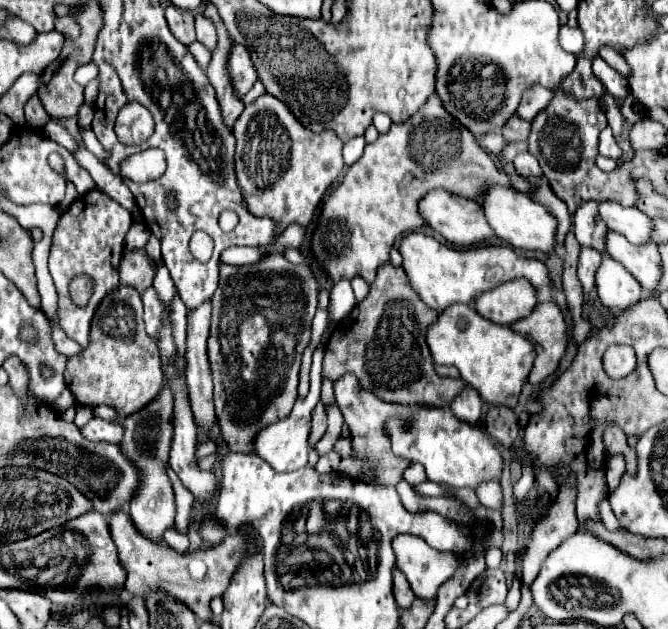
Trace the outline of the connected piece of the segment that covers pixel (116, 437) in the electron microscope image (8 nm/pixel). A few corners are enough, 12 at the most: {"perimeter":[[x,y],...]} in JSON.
{"perimeter":[[97,416],[81,428],[93,442],[121,442],[123,428]]}

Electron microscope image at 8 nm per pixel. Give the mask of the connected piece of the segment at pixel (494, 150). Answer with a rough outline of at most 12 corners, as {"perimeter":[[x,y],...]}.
{"perimeter":[[501,132],[485,134],[481,144],[489,154],[499,154],[507,146]]}

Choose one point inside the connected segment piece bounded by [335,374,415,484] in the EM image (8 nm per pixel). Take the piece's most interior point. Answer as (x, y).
(366, 415)

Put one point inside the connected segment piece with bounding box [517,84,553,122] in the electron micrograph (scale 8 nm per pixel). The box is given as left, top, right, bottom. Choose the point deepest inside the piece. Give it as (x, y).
(536, 99)

